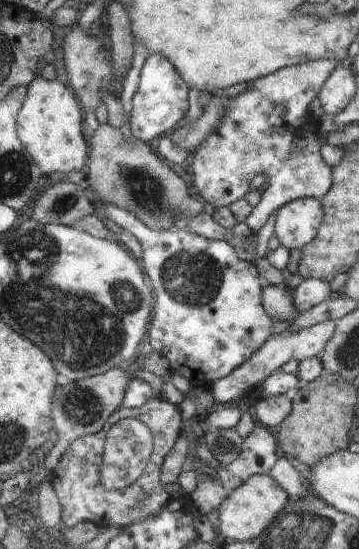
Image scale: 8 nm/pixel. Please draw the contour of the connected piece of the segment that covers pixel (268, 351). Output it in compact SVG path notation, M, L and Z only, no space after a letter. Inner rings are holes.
M326 320L291 336L279 334L269 338L246 363L235 369L229 376L215 381L208 388L215 399L215 404L243 399L243 395L248 388L262 385L267 380L267 377L271 376L272 372L280 370L287 363L289 357L293 357L299 362L306 358L319 357L326 347L327 341L331 340L335 327L335 321Z

